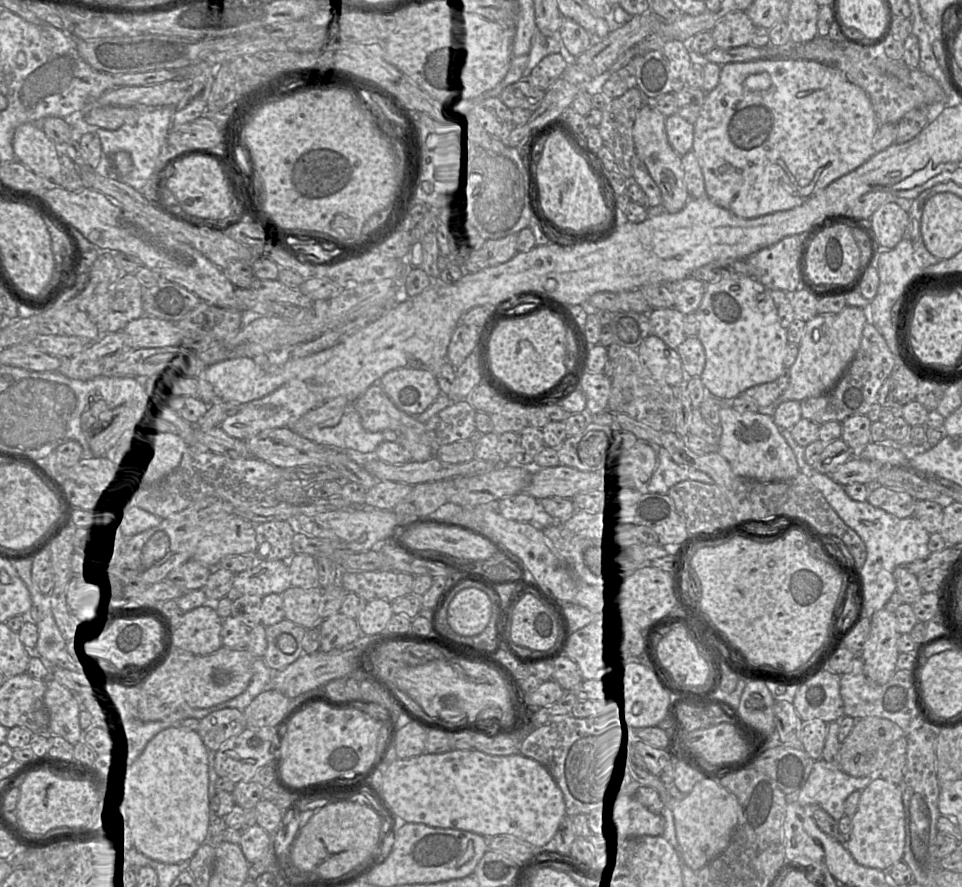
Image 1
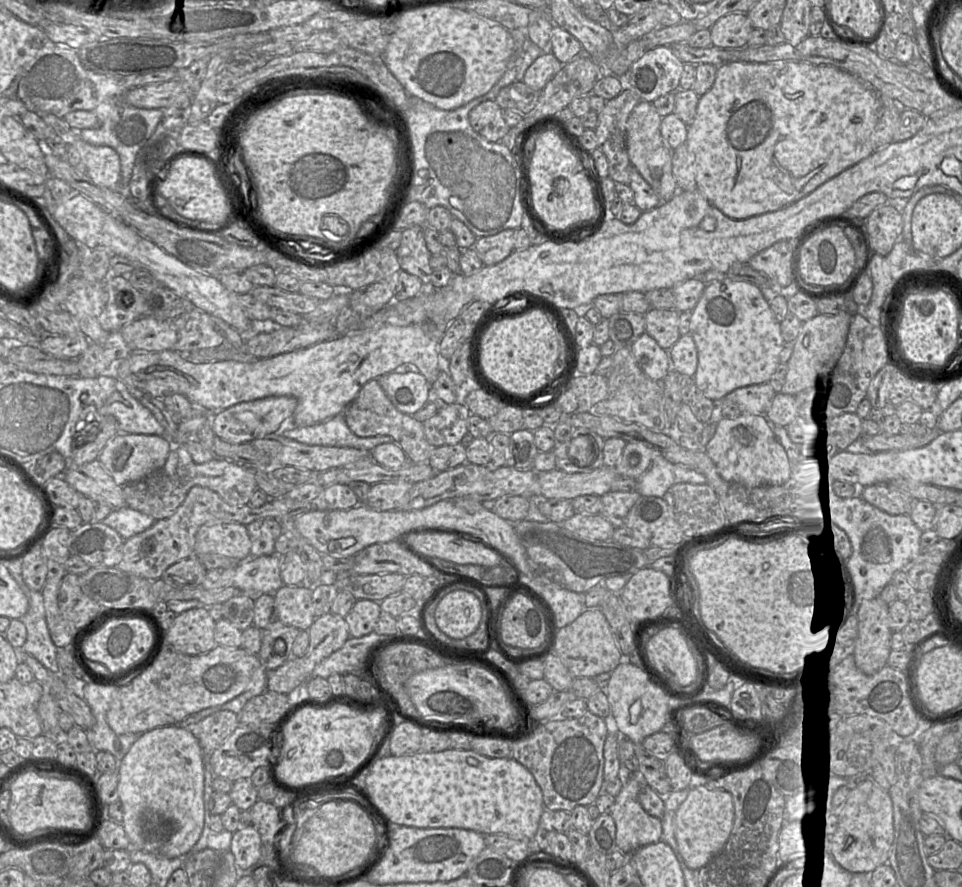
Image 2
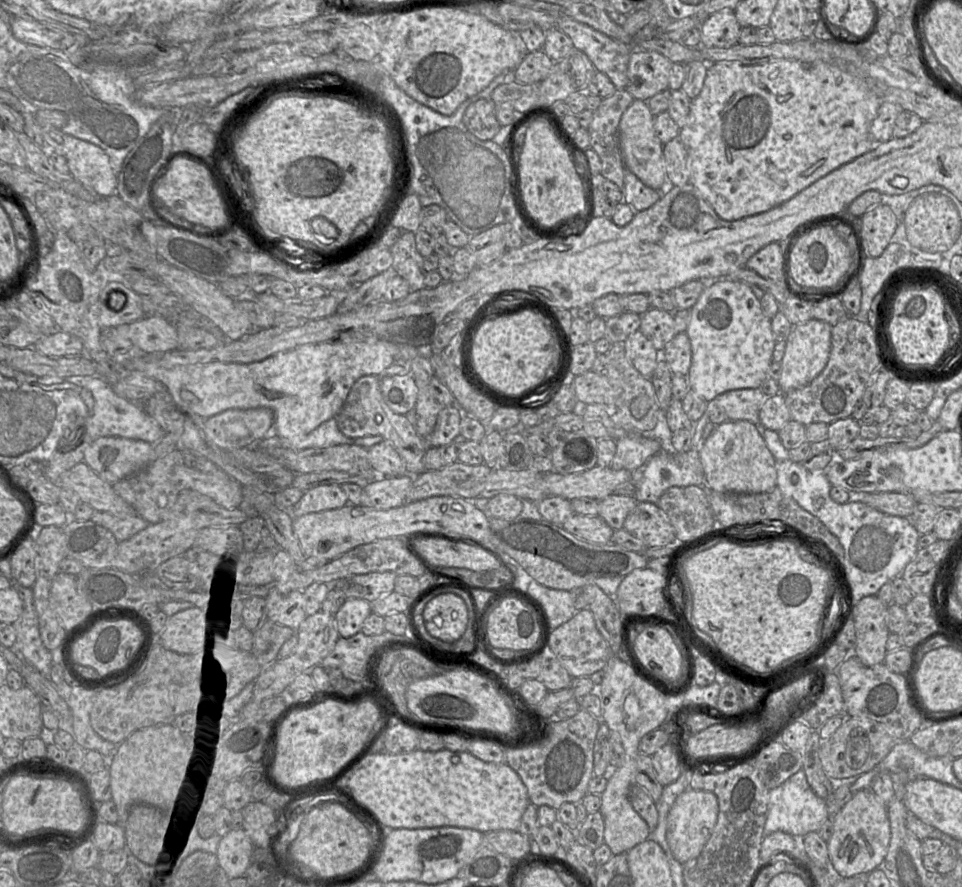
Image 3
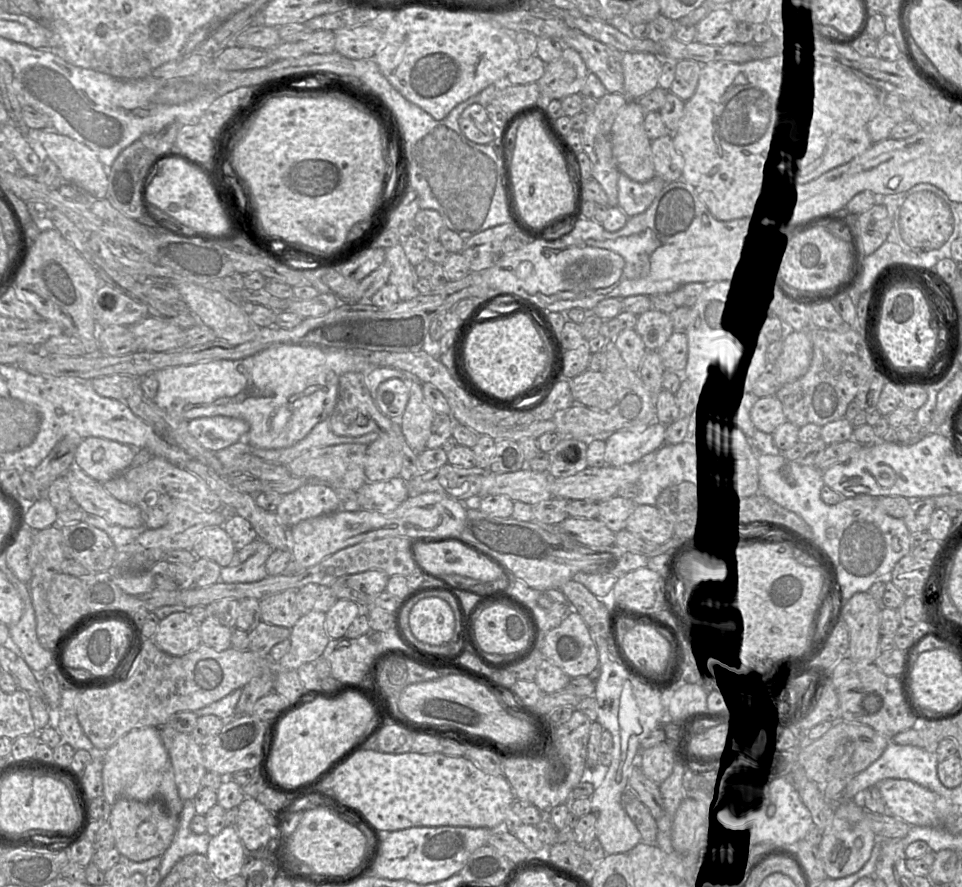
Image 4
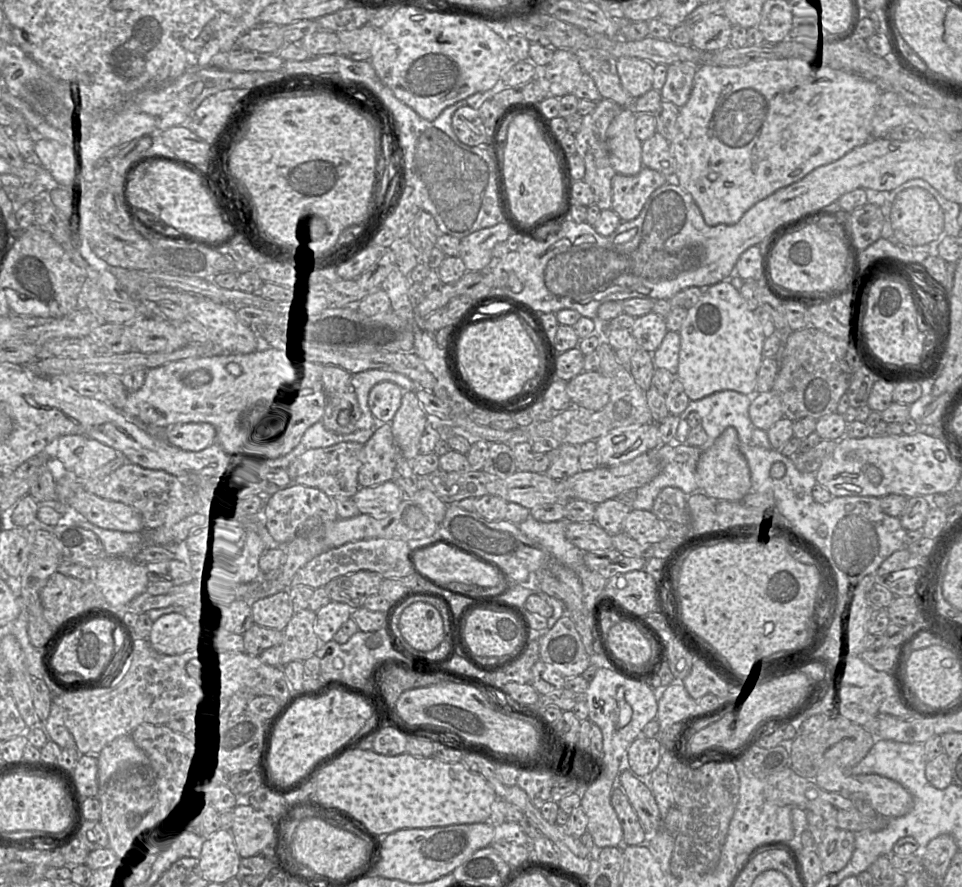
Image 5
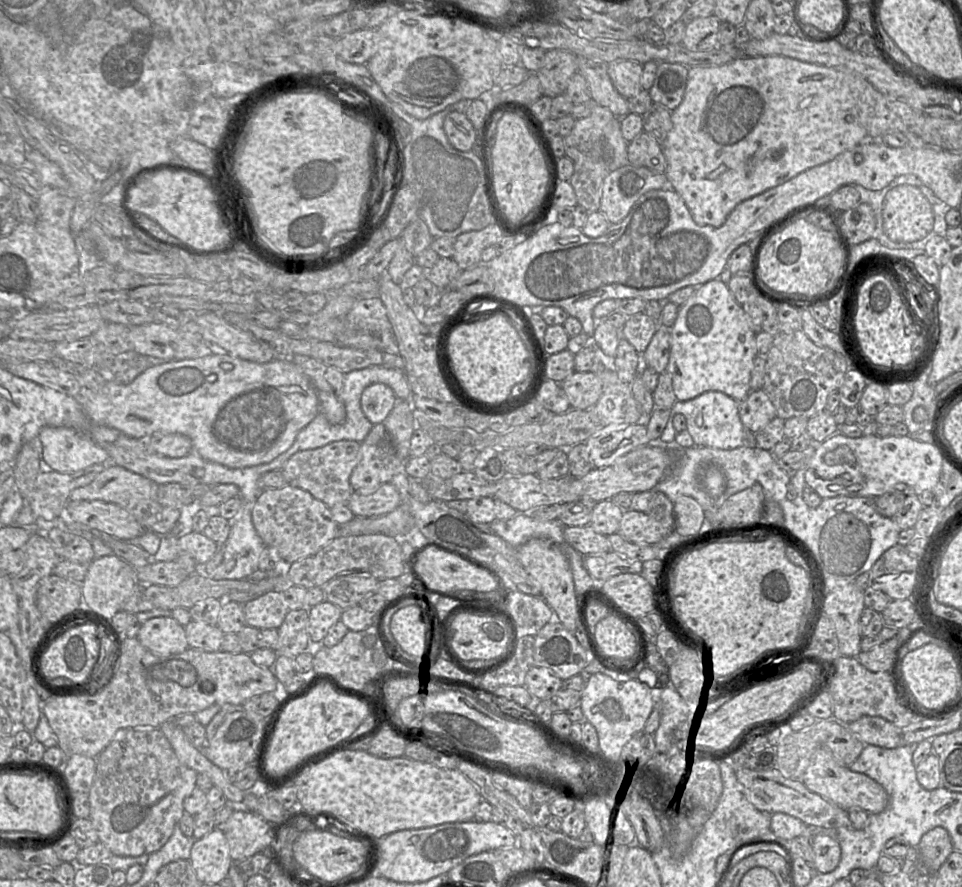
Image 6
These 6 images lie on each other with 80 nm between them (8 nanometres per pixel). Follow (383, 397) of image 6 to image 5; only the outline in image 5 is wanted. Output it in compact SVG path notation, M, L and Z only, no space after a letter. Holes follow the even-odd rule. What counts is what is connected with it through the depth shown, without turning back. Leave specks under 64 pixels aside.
M384 381L372 387L368 406L378 422L390 423L398 411L404 391L397 384Z

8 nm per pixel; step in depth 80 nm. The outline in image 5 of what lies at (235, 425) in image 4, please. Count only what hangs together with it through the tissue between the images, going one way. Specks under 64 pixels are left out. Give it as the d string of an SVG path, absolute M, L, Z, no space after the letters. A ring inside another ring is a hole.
M182 423L170 427L167 441L182 450L198 452L216 443L216 430L209 423Z

